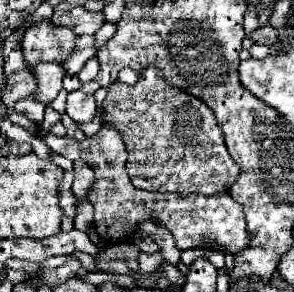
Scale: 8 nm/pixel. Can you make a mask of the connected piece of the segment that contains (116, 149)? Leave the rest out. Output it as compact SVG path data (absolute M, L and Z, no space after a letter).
M101 106L97 108L97 116L101 118L101 128L97 134L87 136L81 142L75 138L69 138L69 136L57 138L55 134L47 134L45 144L53 152L57 152L69 160L87 162L95 170L97 180L95 180L95 188L91 190L91 204L95 208L93 226L95 226L99 240L105 246L119 244L119 242L131 242L143 222L153 222L153 224L165 226L173 234L179 250L201 248L205 244L211 244L211 246L219 246L231 254L237 254L249 246L247 232L245 232L243 208L227 192L219 192L213 196L207 196L207 194L181 196L179 192L145 192L145 190L135 188L125 172L127 152L125 152L121 134L115 132L113 124L105 122L105 112Z

